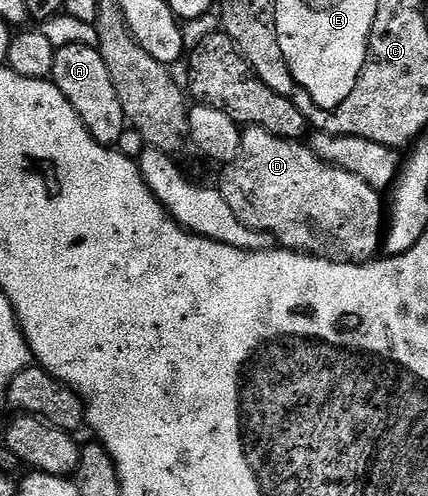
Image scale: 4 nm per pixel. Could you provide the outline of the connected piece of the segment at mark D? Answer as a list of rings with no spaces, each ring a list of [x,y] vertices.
[[[245,127],[241,133],[241,144],[239,145],[239,157],[235,157],[233,163],[224,164],[219,182],[221,195],[231,205],[231,213],[243,221],[251,229],[259,229],[263,233],[271,233],[277,238],[278,244],[282,248],[291,251],[300,251],[302,255],[317,255],[320,259],[330,259],[336,263],[367,263],[370,262],[382,250],[383,247],[383,224],[386,222],[387,215],[383,210],[382,192],[376,191],[367,181],[363,181],[355,173],[344,171],[342,167],[335,167],[332,163],[324,163],[323,160],[313,152],[312,146],[295,139],[284,139],[275,133],[271,133],[262,127]]]

